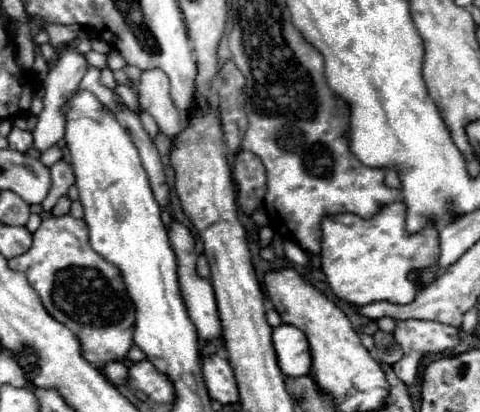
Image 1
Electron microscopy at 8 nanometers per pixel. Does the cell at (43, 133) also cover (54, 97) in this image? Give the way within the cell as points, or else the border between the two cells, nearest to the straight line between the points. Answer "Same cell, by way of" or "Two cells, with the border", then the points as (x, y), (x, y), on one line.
Same cell, by way of (50, 115)

